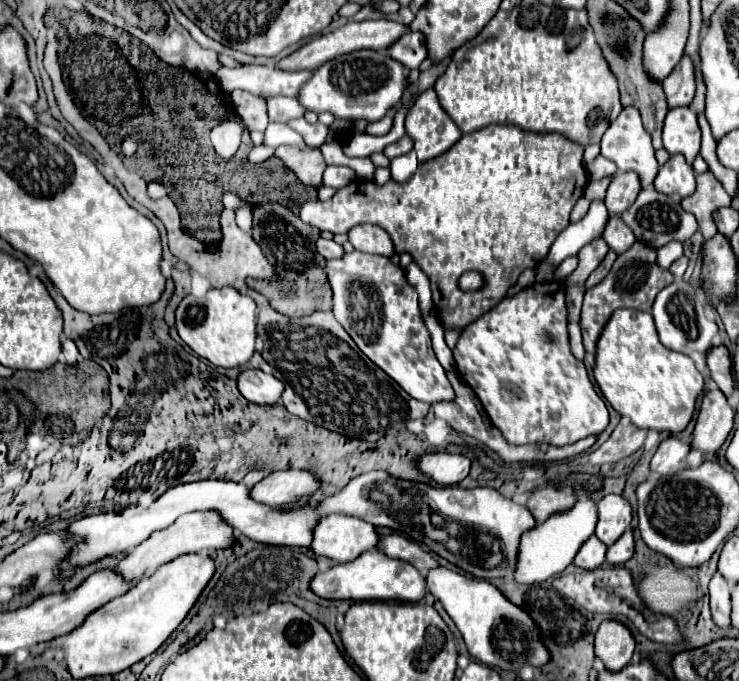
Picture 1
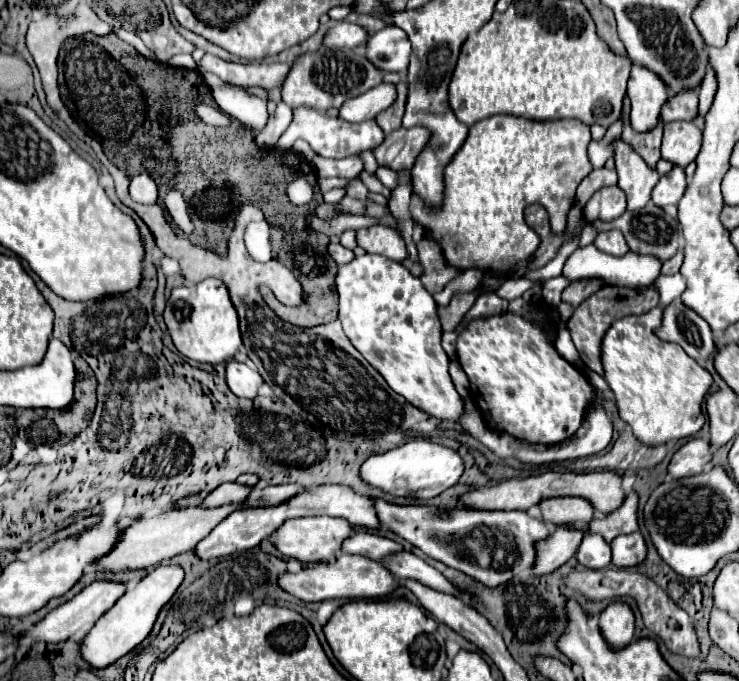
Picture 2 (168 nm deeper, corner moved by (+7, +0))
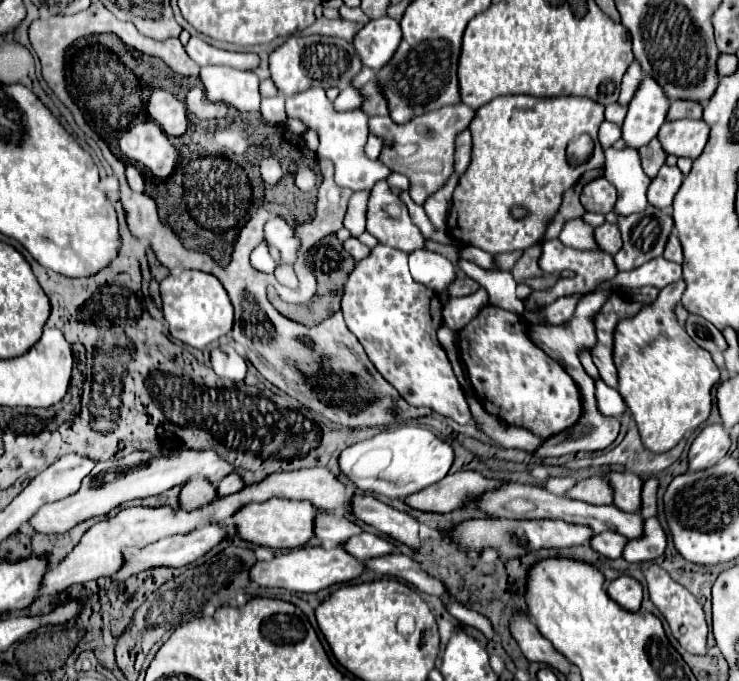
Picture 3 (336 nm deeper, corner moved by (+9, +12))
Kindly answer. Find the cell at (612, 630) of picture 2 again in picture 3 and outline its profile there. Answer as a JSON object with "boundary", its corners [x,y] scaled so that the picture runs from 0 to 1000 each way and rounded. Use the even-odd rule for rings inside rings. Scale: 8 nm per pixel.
{"boundary":[[[839,846],[823,860],[823,872],[842,893],[858,899],[866,893],[869,884],[869,858],[855,846]]]}

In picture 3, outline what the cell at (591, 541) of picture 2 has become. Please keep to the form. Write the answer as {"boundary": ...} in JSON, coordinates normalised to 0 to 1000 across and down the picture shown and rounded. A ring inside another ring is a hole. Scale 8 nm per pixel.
{"boundary":[[[815,781],[815,784],[806,784],[804,793],[798,793],[798,802],[820,819],[839,819],[847,799],[850,799],[850,790],[836,781]]]}

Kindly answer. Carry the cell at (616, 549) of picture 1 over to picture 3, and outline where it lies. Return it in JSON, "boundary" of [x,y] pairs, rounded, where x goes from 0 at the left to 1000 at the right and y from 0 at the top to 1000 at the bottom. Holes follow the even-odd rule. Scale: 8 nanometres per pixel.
{"boundary":[[[890,761],[874,764],[874,787],[869,793],[853,793],[844,805],[842,819],[853,828],[871,828],[893,819],[901,808],[901,781]]]}

